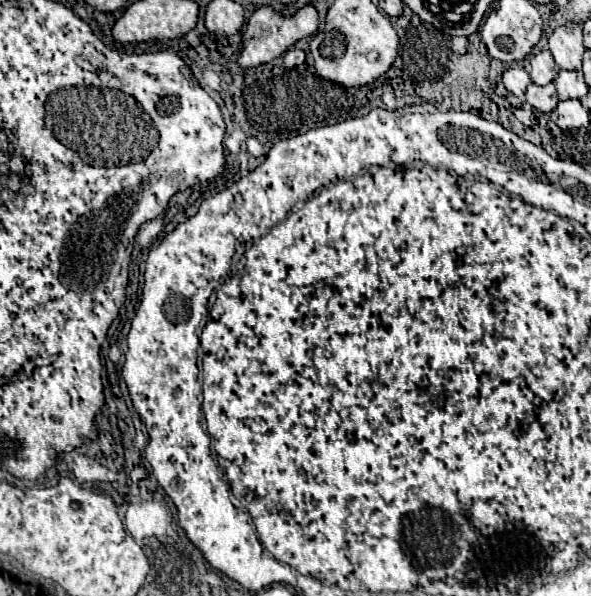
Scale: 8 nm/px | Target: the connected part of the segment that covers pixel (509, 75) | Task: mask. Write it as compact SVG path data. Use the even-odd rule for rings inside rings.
M511 66L503 72L503 84L515 96L523 96L529 82L531 82L531 78L525 72L525 68L521 68L521 66Z

